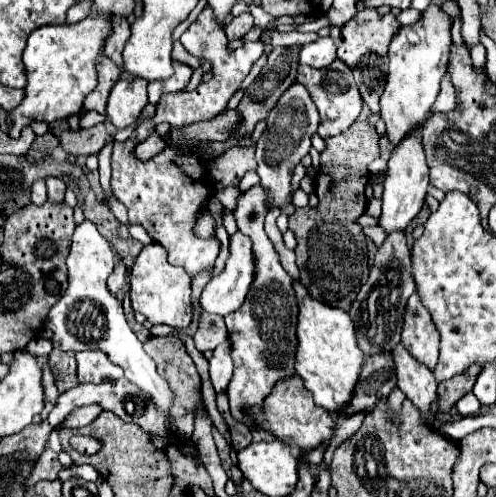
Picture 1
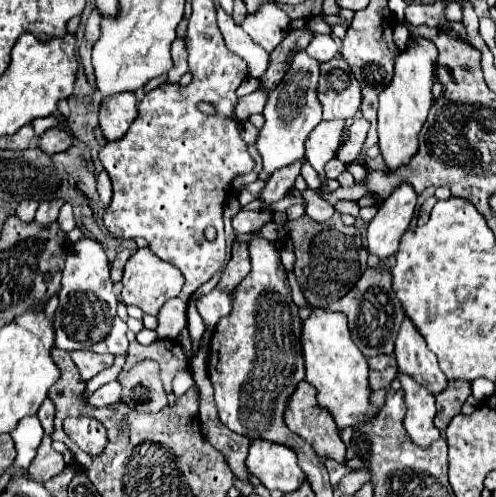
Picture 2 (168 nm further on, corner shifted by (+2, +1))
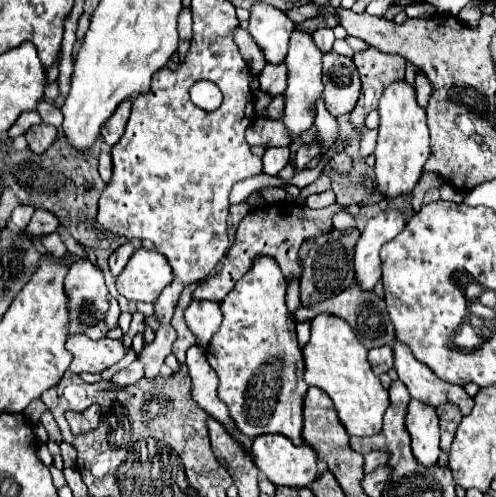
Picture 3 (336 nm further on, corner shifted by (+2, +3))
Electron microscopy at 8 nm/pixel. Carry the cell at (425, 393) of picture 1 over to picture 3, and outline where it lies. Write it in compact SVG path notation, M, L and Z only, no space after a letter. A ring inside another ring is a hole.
M411 400L405 416L407 432L411 434L411 448L415 458L423 466L431 466L439 460L439 424L435 408L427 404L419 404L419 400Z

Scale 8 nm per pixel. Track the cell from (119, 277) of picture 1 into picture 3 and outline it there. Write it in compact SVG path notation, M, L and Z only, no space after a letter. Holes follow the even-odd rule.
M123 244L123 246L119 246L119 248L111 254L111 258L109 258L109 268L111 268L111 274L113 274L113 276L119 276L119 274L123 272L123 268L127 266L127 262L129 262L129 258L131 258L133 252L135 252L135 248L133 248L131 244Z

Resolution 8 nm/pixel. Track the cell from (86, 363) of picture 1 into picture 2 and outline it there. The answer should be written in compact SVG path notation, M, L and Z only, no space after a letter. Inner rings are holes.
M89 350L71 352L71 360L79 368L79 374L81 374L81 378L85 382L113 364L113 356L111 354L97 354L97 352L89 352Z

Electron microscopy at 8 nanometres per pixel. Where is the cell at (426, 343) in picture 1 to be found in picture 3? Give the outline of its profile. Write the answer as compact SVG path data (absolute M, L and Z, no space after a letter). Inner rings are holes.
M397 340L393 346L393 352L395 352L395 370L399 374L399 380L407 386L409 394L415 400L431 406L453 402L459 406L463 416L471 412L473 398L467 396L467 392L461 386L439 380L439 376L435 376L435 372L431 372L427 364L411 356L411 348L407 348L407 344L399 344Z

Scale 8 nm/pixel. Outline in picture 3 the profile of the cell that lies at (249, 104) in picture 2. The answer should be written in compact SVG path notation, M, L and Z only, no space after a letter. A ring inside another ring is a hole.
M267 64L265 70L259 74L261 78L261 92L269 94L271 98L277 98L287 88L287 68L285 64Z

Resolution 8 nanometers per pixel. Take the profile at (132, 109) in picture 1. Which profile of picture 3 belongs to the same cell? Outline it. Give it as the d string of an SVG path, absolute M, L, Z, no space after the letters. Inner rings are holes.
M123 100L123 104L119 104L119 108L111 114L111 118L101 128L101 136L103 136L105 144L113 146L123 136L125 124L129 120L129 114L131 114L131 102Z

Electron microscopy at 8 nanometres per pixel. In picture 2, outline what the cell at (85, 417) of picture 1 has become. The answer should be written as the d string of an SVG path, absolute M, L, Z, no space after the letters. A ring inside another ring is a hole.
M113 380L113 382L101 386L97 392L93 392L93 394L89 396L89 404L91 404L91 406L97 406L97 408L111 406L111 404L115 404L115 402L121 400L121 392L123 392L121 384L119 384L117 380Z

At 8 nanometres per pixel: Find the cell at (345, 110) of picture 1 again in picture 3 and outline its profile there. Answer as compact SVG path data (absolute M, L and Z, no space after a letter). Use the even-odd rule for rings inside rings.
M337 52L323 54L323 84L325 84L325 108L333 116L349 114L361 92L357 68L351 58Z

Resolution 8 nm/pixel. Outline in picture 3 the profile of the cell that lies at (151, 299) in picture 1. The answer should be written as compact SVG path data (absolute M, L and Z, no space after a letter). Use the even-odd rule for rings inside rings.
M139 248L129 258L125 270L117 276L117 290L129 300L155 304L163 288L171 284L171 278L173 268L167 264L163 254Z

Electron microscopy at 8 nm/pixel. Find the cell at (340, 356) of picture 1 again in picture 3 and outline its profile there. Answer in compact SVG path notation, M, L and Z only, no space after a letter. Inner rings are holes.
M319 314L311 320L311 340L303 346L305 382L317 386L333 400L337 416L351 436L373 436L381 432L381 420L389 406L389 394L371 372L367 350L339 316Z

